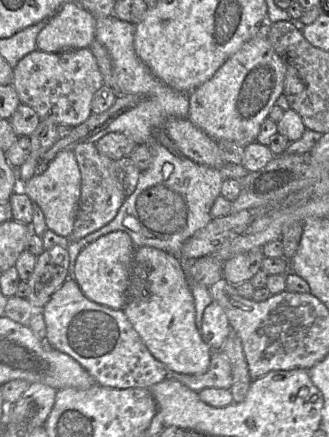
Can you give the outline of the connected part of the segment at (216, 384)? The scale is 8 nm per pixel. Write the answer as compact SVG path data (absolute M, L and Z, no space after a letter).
M221 350L212 351L209 367L204 374L189 375L168 371L167 378L177 380L196 392L208 387L230 389L232 385L231 366Z

